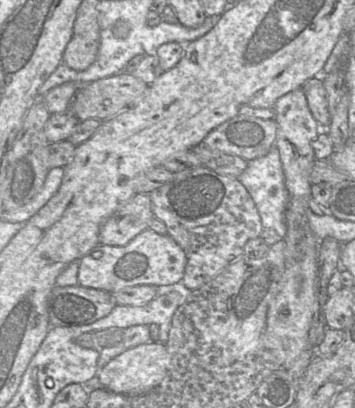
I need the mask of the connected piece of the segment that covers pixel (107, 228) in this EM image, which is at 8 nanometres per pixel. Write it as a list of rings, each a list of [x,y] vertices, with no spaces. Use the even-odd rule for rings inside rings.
[[[135,193],[122,204],[101,226],[99,243],[125,246],[148,228],[153,218],[149,193]]]

